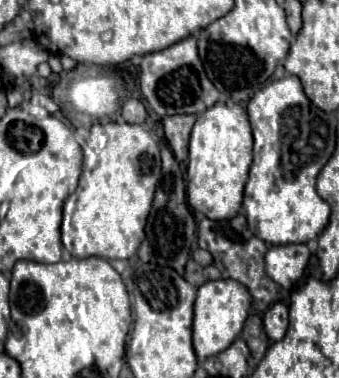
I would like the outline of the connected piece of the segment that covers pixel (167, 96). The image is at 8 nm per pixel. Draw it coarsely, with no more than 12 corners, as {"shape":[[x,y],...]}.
{"shape":[[188,36],[146,54],[140,90],[158,116],[220,98]]}

